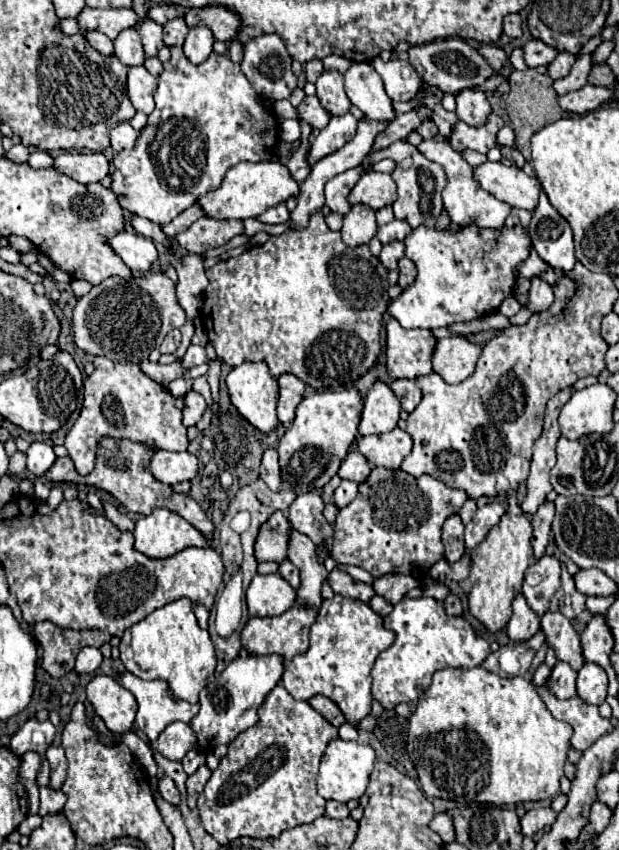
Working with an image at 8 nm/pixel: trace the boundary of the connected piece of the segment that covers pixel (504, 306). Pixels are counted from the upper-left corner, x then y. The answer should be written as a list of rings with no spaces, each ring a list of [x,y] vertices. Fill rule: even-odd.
[[[511,296],[503,301],[498,312],[505,315],[507,318],[511,318],[521,309],[521,307],[522,306],[517,299],[514,296]]]

